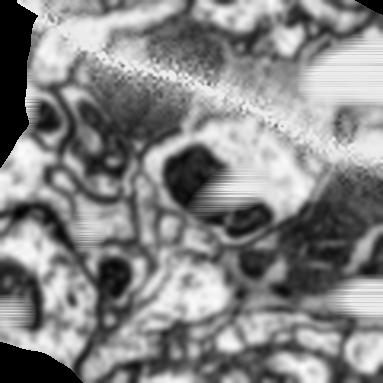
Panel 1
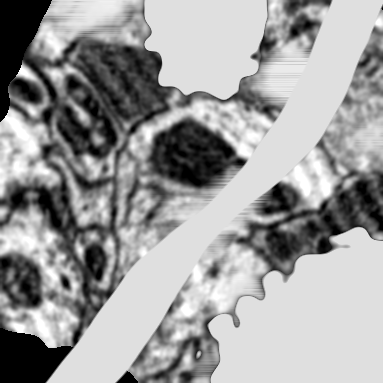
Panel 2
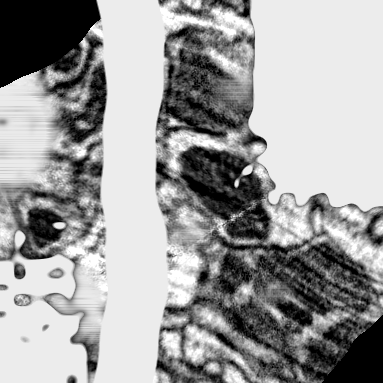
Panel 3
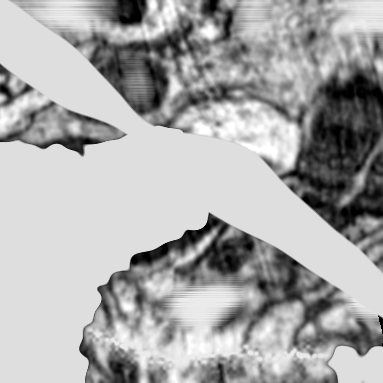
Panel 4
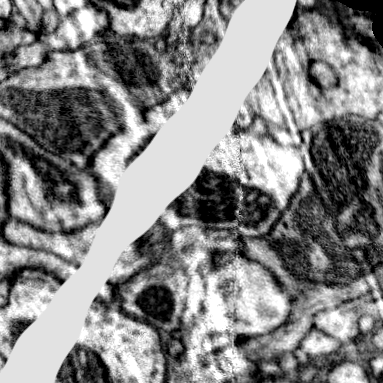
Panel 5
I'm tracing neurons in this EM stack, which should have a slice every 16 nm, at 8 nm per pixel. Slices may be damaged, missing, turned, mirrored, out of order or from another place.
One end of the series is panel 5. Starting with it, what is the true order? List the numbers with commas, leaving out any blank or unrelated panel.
5, 3, 1, 2, 4

